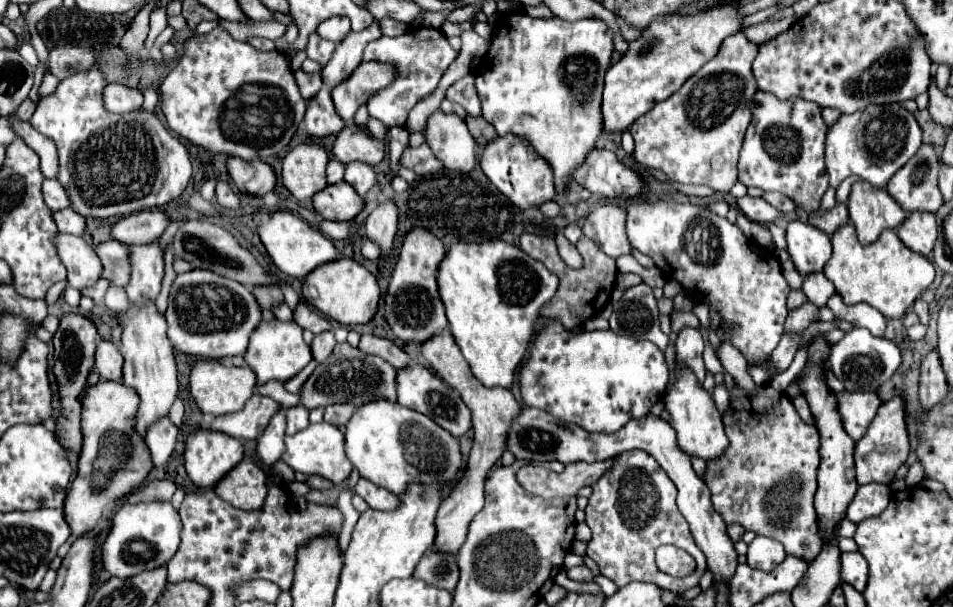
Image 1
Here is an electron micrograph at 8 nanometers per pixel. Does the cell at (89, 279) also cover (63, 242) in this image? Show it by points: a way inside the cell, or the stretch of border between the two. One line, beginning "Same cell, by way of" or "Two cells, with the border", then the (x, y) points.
Same cell, by way of (81, 259)

